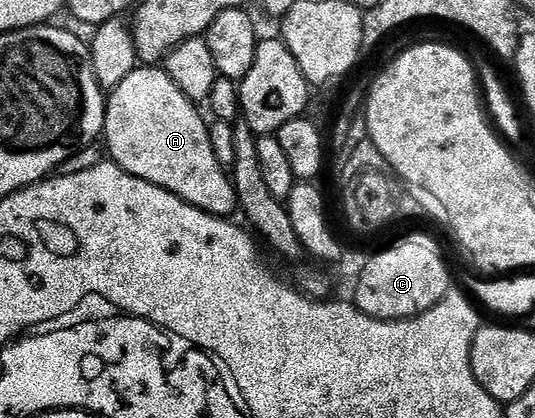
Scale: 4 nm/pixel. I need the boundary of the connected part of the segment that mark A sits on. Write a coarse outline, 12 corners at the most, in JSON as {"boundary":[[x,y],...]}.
{"boundary":[[163,68],[107,94],[107,156],[210,215],[238,209],[209,126]]}

